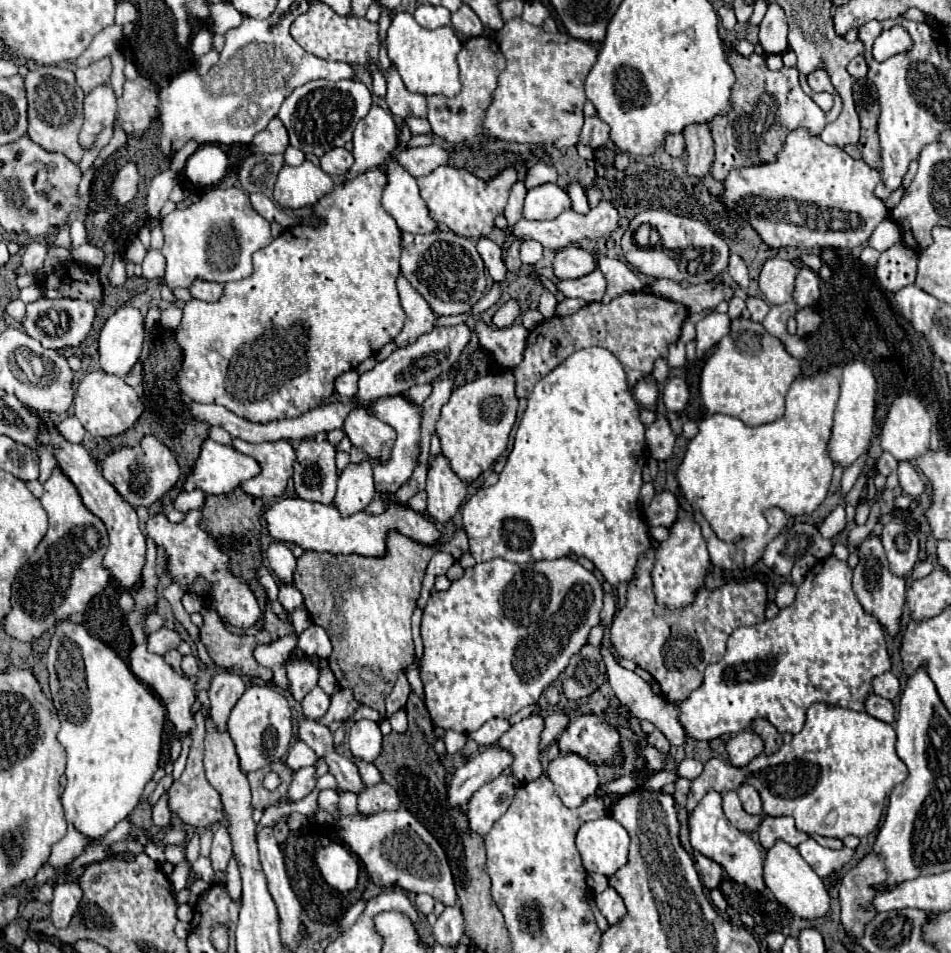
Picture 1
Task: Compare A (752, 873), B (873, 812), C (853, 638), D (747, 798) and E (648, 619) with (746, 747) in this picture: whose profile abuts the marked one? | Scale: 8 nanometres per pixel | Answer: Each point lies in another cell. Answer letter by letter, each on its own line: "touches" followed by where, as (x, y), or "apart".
A: apart
B: touches (746, 764)
C: touches (738, 732)
D: apart
E: apart

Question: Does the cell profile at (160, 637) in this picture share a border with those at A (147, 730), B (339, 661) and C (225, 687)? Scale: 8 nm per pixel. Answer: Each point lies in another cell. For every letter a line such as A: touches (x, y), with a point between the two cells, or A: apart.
A: apart
B: apart
C: apart

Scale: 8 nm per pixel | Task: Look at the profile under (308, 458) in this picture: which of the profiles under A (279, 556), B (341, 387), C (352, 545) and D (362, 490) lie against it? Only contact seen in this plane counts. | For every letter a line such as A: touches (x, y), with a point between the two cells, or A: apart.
A: apart
B: apart
C: touches (314, 501)
D: touches (336, 487)

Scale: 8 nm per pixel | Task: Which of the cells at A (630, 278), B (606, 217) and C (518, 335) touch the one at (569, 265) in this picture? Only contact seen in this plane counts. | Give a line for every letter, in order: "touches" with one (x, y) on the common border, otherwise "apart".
A: touches (594, 257)
B: touches (566, 246)
C: apart

